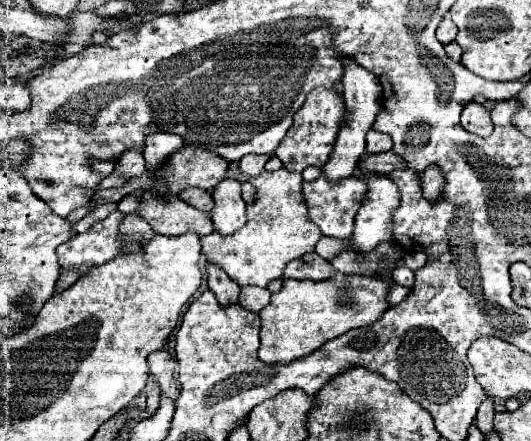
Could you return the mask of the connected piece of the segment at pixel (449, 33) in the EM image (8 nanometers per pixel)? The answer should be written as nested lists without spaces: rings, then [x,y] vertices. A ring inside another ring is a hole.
[[[446,16],[446,18],[440,22],[440,26],[438,26],[438,30],[436,30],[436,36],[438,36],[438,40],[440,40],[442,44],[448,44],[448,42],[452,42],[452,40],[456,38],[456,32],[458,32],[456,24]]]

